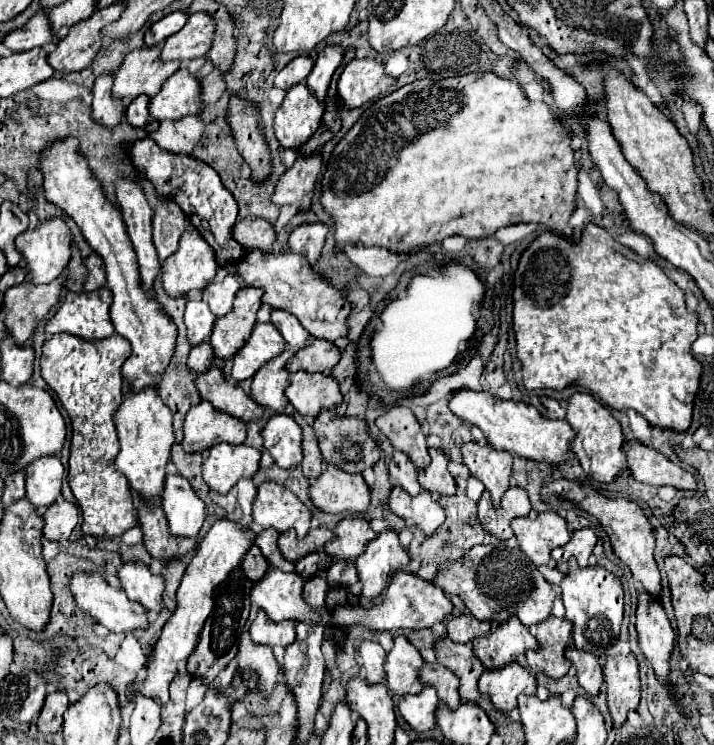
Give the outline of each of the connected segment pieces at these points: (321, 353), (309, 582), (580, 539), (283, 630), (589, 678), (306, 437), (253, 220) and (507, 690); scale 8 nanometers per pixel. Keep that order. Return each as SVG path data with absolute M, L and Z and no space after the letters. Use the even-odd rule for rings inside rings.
M312 339L310 345L298 349L296 361L308 373L326 373L340 361L340 349L326 339Z
M316 575L316 577L306 579L306 583L304 583L304 599L306 599L306 603L310 603L312 607L324 605L326 591L328 591L328 581L326 581L326 577Z
M588 527L578 529L578 531L572 533L572 537L570 537L570 541L566 545L552 551L552 557L556 559L558 569L562 573L568 571L568 559L570 557L576 557L580 567L588 567L588 557L592 553L594 545L596 545L596 533L592 529L588 529Z
M258 609L258 615L250 623L248 631L250 631L254 643L258 643L258 645L268 645L268 647L282 645L282 647L286 647L292 643L294 635L296 635L296 623L290 619L274 623L268 619L268 615L262 609Z
M566 649L566 657L576 665L578 683L584 687L584 691L592 697L598 695L604 683L604 675L602 675L598 657L592 655L590 651L580 651L580 649Z
M294 413L292 415L296 419L296 423L302 427L302 473L306 477L318 477L320 471L322 471L322 465L324 465L324 459L322 459L322 453L318 449L318 439L312 431L312 423L308 419L304 419L300 413Z
M244 217L234 223L232 237L244 247L244 249L260 249L260 251L272 251L272 243L276 239L274 227L260 217Z
M516 661L508 663L502 669L484 671L480 677L480 689L490 695L492 703L504 711L510 713L516 707L516 699L520 693L534 695L536 693L536 677L526 671Z

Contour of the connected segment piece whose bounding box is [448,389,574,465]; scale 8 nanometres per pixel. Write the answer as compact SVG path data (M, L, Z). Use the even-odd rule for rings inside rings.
M458 389L448 401L448 407L464 423L480 427L494 449L508 451L512 455L520 455L532 461L548 461L550 465L556 465L570 457L570 439L574 437L572 427L566 421L544 419L538 409L528 403L506 401L484 391Z

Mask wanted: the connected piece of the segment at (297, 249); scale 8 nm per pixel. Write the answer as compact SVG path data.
M304 223L296 227L290 235L288 251L304 255L314 265L322 253L328 229L330 227L326 223Z

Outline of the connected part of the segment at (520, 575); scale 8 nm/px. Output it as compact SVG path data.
M476 545L452 567L440 569L432 581L444 585L446 595L458 595L476 619L494 619L494 623L502 623L510 619L510 615L518 615L526 627L542 623L552 615L556 597L552 585L542 577L538 567L534 567L518 547L512 549L506 545Z

